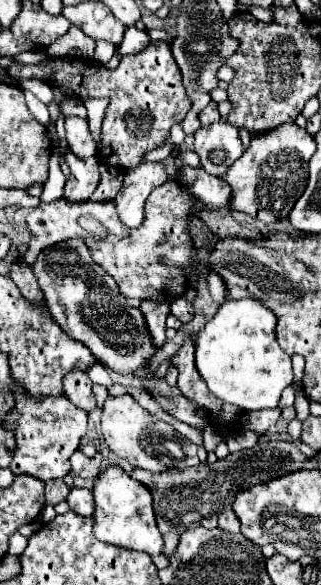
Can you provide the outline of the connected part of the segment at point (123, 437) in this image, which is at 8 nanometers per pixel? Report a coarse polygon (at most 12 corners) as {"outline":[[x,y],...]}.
{"outline":[[109,396],[101,432],[135,468],[197,466],[197,446],[131,396]]}

